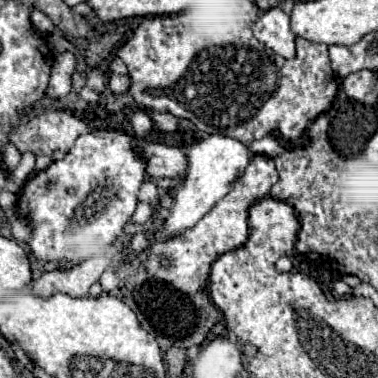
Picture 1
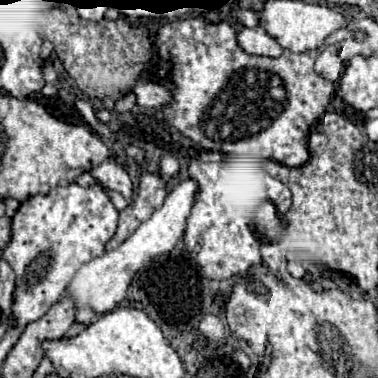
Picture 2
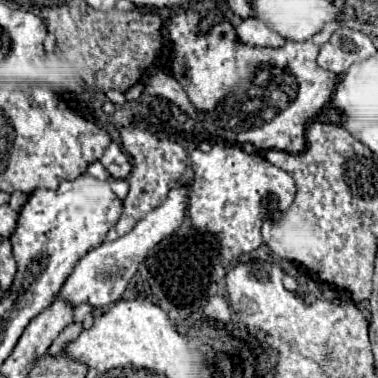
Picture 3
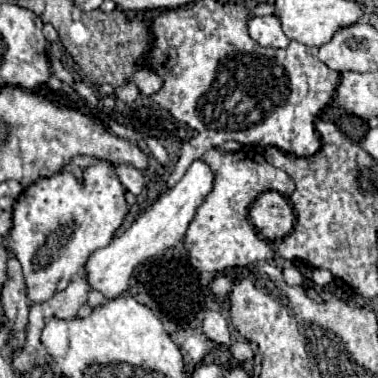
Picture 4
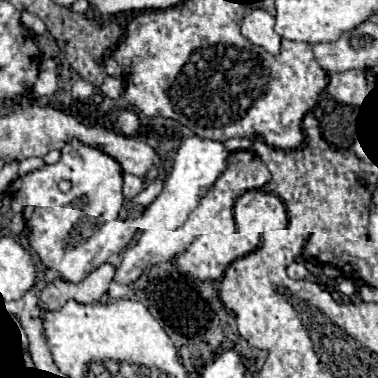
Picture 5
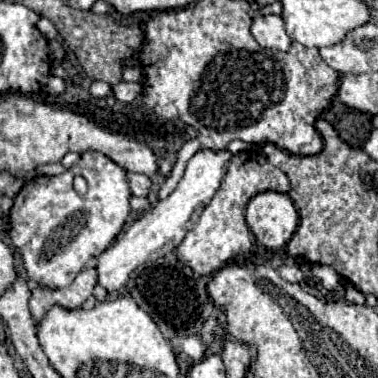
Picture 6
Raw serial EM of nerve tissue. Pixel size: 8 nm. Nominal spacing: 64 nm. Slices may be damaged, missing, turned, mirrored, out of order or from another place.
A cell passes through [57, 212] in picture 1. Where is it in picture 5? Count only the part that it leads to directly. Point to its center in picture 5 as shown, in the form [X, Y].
[74, 233]

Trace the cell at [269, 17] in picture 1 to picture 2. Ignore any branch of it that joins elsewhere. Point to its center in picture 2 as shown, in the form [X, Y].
[255, 41]

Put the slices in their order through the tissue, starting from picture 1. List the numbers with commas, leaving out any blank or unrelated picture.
1, 5, 6, 4, 2, 3

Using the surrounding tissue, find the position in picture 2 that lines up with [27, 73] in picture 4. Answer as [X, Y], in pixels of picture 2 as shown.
[23, 83]

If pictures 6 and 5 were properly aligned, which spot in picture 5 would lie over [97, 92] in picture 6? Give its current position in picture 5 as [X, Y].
[85, 90]

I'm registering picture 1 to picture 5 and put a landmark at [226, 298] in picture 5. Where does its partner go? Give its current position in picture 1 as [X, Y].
[214, 296]

